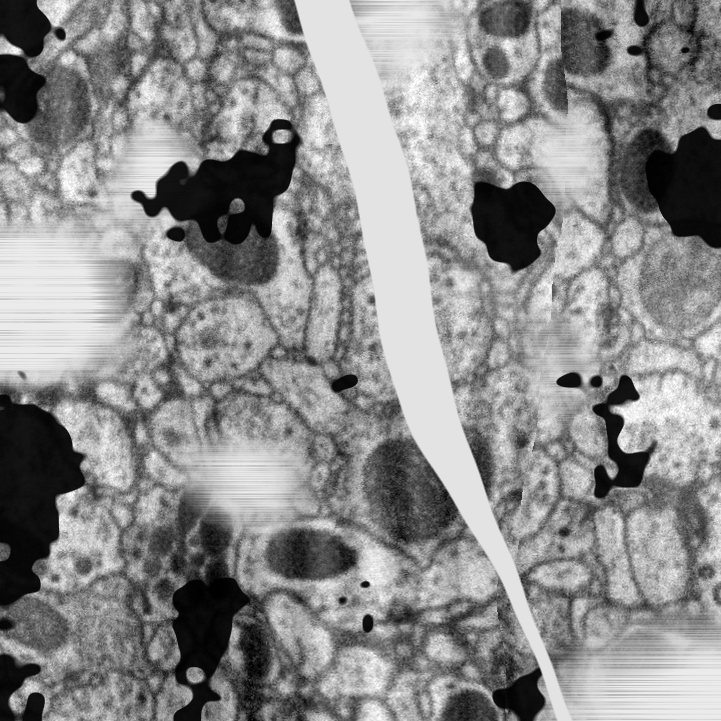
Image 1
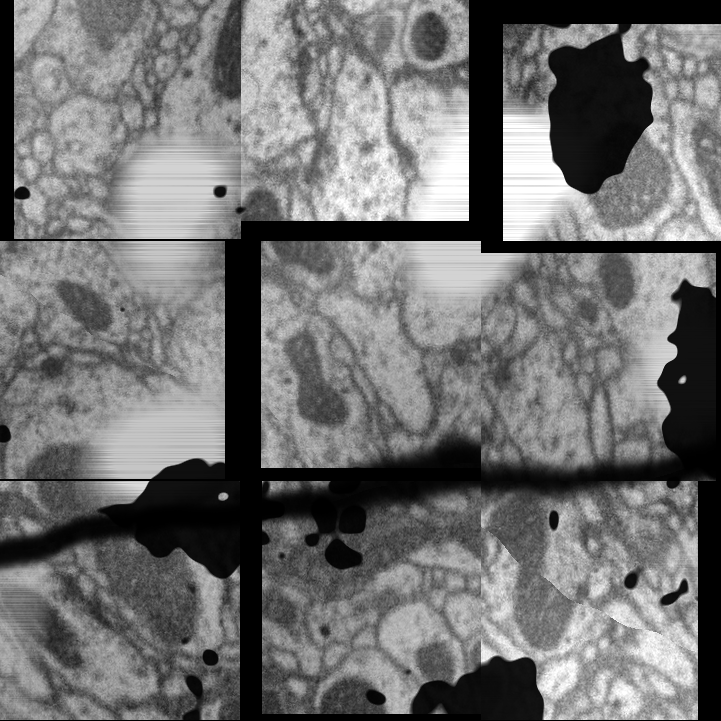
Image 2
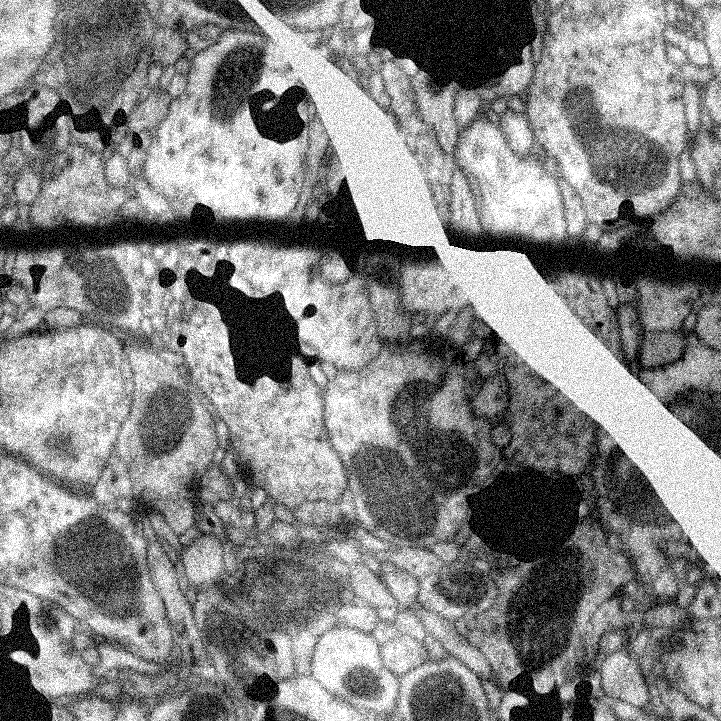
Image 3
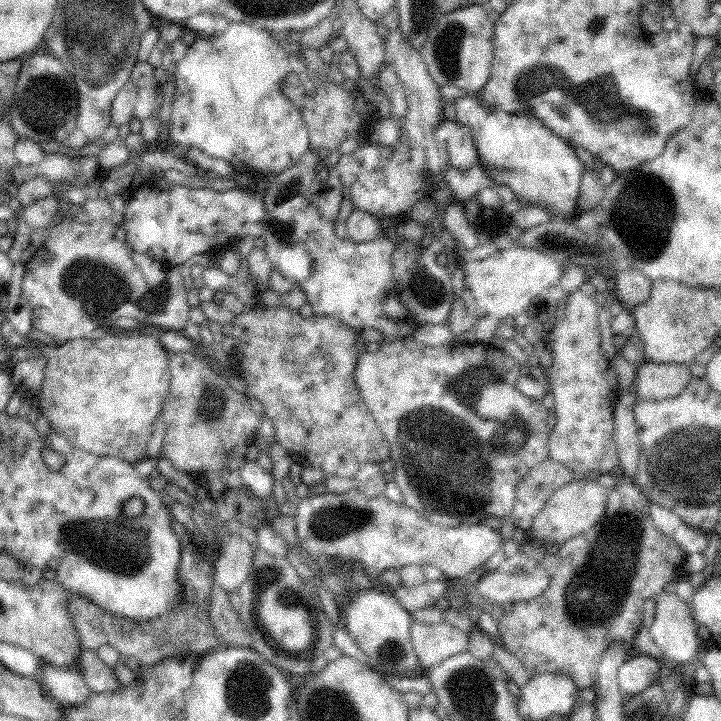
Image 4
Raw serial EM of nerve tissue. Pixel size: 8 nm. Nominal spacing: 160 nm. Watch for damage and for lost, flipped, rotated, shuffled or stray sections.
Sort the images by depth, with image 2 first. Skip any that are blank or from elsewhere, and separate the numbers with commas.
2, 3, 4, 1

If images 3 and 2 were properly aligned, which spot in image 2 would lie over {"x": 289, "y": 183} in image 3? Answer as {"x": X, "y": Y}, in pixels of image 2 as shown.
{"x": 284, "y": 105}

